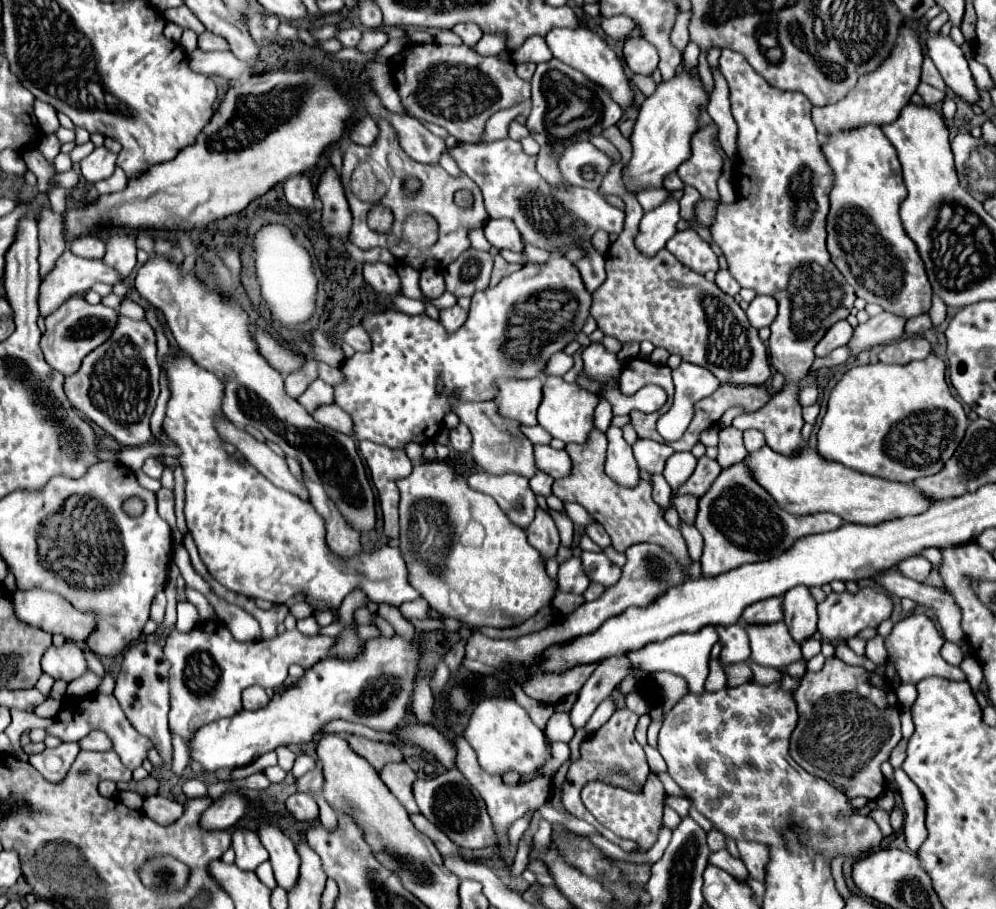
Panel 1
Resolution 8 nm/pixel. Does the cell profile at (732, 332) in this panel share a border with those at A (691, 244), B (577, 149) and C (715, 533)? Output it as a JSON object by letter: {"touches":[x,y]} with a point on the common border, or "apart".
{"A":{"touches":[683,263]},"B":{"touches":[608,155]},"C":"apart"}

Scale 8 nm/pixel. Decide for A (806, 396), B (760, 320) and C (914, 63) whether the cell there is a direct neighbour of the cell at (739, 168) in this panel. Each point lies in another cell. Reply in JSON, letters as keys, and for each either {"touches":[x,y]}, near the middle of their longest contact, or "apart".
{"A":{"touches":[799,401]},"B":{"touches":[777,305]},"C":{"touches":[813,123]}}

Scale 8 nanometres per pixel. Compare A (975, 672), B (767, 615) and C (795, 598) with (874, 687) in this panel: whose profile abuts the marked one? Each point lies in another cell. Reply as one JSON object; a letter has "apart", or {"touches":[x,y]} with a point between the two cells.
{"A":"apart","B":"apart","C":"apart"}

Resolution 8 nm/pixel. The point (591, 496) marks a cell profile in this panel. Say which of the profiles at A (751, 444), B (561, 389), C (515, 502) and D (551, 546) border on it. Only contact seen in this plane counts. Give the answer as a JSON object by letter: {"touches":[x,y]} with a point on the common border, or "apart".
{"A":"apart","B":{"touches":[585,441]},"C":"apart","D":"apart"}

